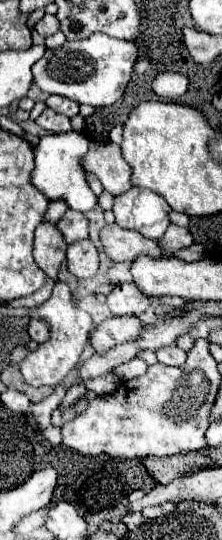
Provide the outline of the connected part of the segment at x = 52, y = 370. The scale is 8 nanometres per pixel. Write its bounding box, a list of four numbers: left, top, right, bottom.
[20,282,92,386]

